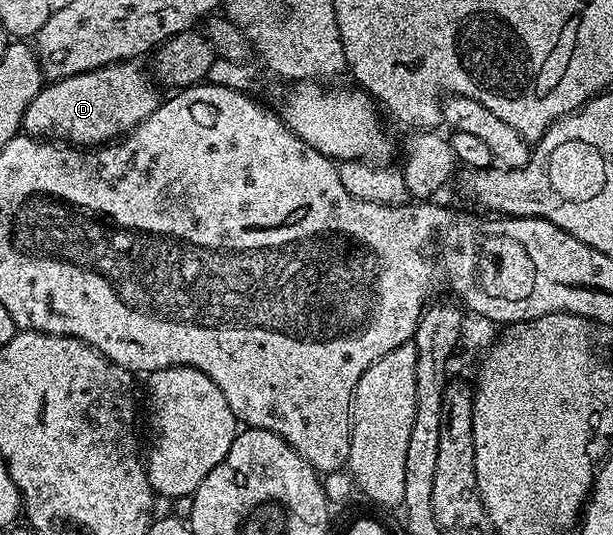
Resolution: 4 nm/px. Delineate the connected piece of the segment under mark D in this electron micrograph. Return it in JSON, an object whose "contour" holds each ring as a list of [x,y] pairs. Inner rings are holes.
{"contour":[[[134,63],[105,65],[47,84],[28,107],[22,129],[39,139],[57,139],[74,147],[101,147],[135,129],[160,104],[159,90]]]}

